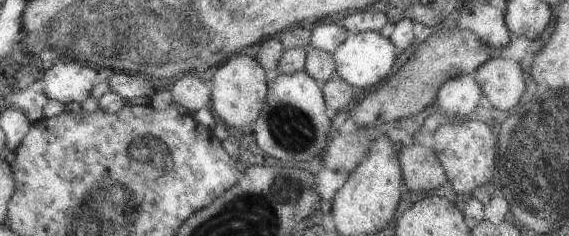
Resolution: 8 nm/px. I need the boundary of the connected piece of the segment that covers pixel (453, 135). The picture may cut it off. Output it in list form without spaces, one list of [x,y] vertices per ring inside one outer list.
[[[452,118],[452,123],[438,126],[432,134],[434,143],[432,143],[431,149],[454,193],[468,195],[474,188],[487,183],[495,164],[495,135],[487,125],[477,121],[461,121],[459,118]]]

